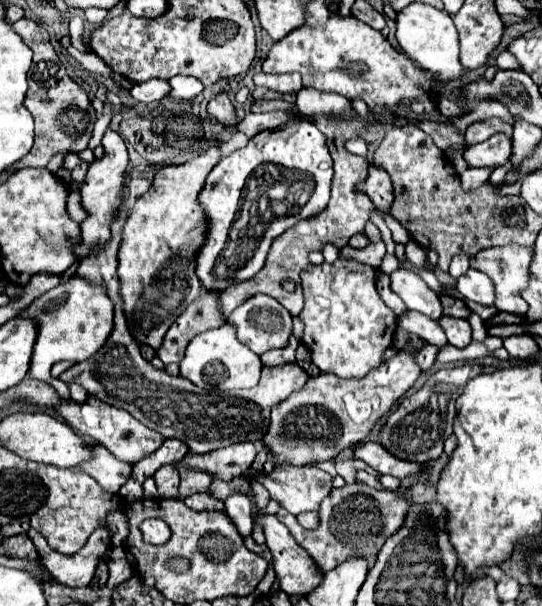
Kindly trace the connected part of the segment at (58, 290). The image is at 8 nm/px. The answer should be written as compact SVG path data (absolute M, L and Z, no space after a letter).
M70 277L68 281L62 281L58 287L46 291L42 297L34 299L30 307L22 309L16 317L32 319L38 325L38 337L34 343L28 375L32 379L50 383L62 397L69 399L67 385L61 380L55 380L50 374L50 369L58 361L80 363L84 359L90 359L98 351L98 347L102 347L102 343L108 339L112 331L114 307L112 301L106 297L106 289L90 285L80 277Z

